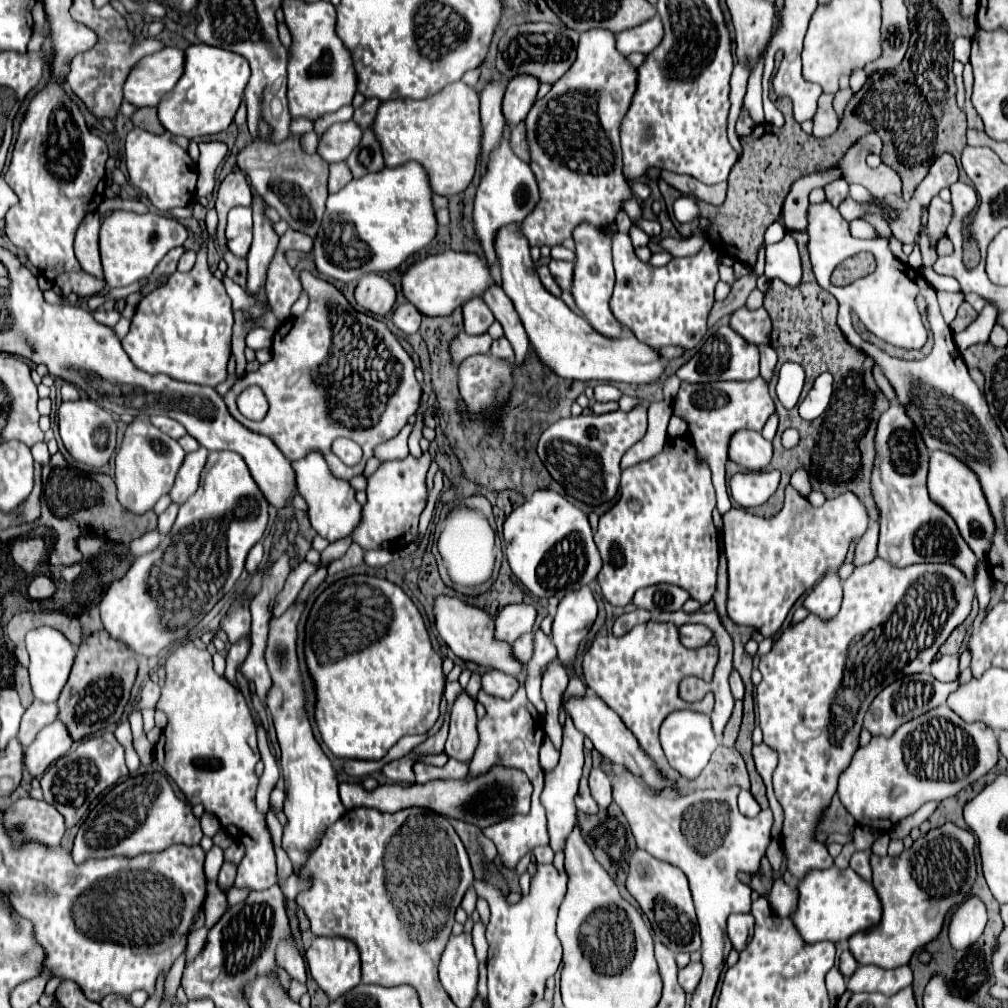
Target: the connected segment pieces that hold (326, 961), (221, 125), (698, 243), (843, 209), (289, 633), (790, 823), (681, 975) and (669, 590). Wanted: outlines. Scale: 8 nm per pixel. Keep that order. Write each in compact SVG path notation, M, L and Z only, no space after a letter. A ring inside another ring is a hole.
M316 937L306 949L314 981L336 999L360 983L360 953L346 937Z
M206 43L190 45L184 53L186 67L180 81L170 93L162 97L162 101L156 107L162 127L172 135L184 135L188 139L228 129L244 97L244 87L250 79L248 61L236 53L228 53Z
M688 237L688 239L664 239L660 245L664 251L668 251L672 257L684 257L684 255L694 255L698 247L702 247L704 239L702 237Z
M846 197L846 201L840 205L840 213L846 221L852 221L852 219L860 219L866 213L866 207L856 203L852 197Z
M292 605L282 617L270 619L270 635L266 647L266 665L272 675L268 709L272 713L278 743L282 749L280 769L286 781L286 825L282 835L282 847L294 865L294 875L298 875L300 869L306 865L310 853L318 847L318 841L322 833L330 827L330 823L338 821L344 815L344 805L338 797L336 771L328 757L322 753L320 745L316 743L308 715L304 711L304 689L296 659L296 623L300 619L302 609L304 605Z
M876 557L872 563L854 569L854 573L842 582L842 587L842 605L834 619L824 623L810 615L802 623L786 627L774 641L770 653L762 655L758 663L762 673L762 681L756 687L758 725L764 733L764 743L778 751L780 757L772 777L772 787L778 803L784 809L784 863L796 879L802 879L810 869L826 869L834 865L824 843L818 843L814 837L816 827L828 809L832 795L836 793L840 773L850 765L852 755L858 749L862 719L872 697L876 697L876 689L880 689L878 679L878 687L870 687L870 699L868 693L864 693L854 697L854 705L834 705L836 693L844 683L850 645L862 641L862 647L870 647L870 655L874 657L872 661L880 663L876 671L882 673L882 687L886 687L904 675L926 671L940 645L968 617L974 599L974 589L968 577L954 565L946 563L918 563L898 569ZM954 599L958 599L958 605ZM892 613L900 617L902 627L908 625L908 637L914 645L920 643L918 647L904 647L906 643L900 639L900 631L896 631L896 635L894 631L886 631L886 621ZM882 631L890 637L888 647L898 645L900 661L908 661L902 665L902 669L896 669L896 657L886 653Z
M688 963L678 971L678 981L686 993L694 993L698 987L698 981L702 977L702 965L700 963Z
M652 585L646 589L636 591L634 605L646 609L650 613L664 613L664 611L678 611L690 599L690 595L676 585Z

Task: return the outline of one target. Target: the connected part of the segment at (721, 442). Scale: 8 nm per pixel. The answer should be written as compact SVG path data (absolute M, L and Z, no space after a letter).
M762 377L752 381L722 381L722 383L680 383L680 391L672 403L674 415L688 421L690 439L702 461L708 463L712 471L712 485L716 489L718 511L726 513L732 503L726 493L724 465L728 461L728 439L738 429L762 431L766 419L774 413L774 401L768 393L768 383Z

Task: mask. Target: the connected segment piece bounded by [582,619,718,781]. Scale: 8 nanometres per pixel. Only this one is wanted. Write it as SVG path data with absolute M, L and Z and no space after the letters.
M648 621L642 625L636 625L630 633L624 637L596 637L592 647L584 655L584 679L592 693L602 697L602 701L620 715L622 723L636 735L640 747L656 761L660 771L674 781L682 781L682 777L670 769L660 741L658 741L658 729L664 721L664 717L678 709L692 709L702 713L712 713L715 699L712 693L706 693L702 701L682 701L678 695L678 685L684 677L700 677L704 681L712 679L714 667L718 661L718 647L714 643L708 643L700 649L686 649L680 645L680 633L674 623L658 623Z

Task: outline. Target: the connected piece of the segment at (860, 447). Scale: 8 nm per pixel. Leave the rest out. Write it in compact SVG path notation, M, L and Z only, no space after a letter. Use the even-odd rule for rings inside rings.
M788 231L800 249L802 255L802 283L796 289L790 289L782 281L774 279L770 281L770 289L764 295L764 307L772 319L772 347L778 353L778 365L776 371L782 367L784 361L800 363L806 371L806 385L802 389L800 401L810 391L814 379L830 371L834 377L834 393L828 409L814 421L808 423L800 419L798 407L792 411L778 409L780 425L778 433L774 437L774 457L768 465L768 469L778 469L782 473L782 487L788 485L790 475L796 469L806 469L810 473L812 491L822 491L826 499L838 497L842 493L854 493L862 505L868 509L870 527L878 525L878 509L874 505L874 499L870 495L870 471L874 463L874 433L880 413L884 413L890 407L890 401L880 393L872 379L872 367L874 361L852 347L842 331L836 325L836 313L838 313L838 301L822 291L822 287L816 283L810 259L808 259L808 235L806 231ZM794 427L800 433L800 441L794 449L782 447L782 433L784 429Z

